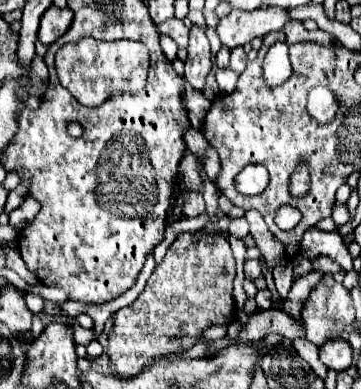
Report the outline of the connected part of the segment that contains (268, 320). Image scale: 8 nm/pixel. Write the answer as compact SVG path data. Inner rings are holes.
M272 307L268 311L254 313L248 319L248 323L244 325L240 339L246 339L252 343L256 339L262 339L266 333L278 333L280 337L284 337L288 341L306 339L304 329L302 329L302 321L298 321L296 317L292 317L286 311L276 309L276 307Z

